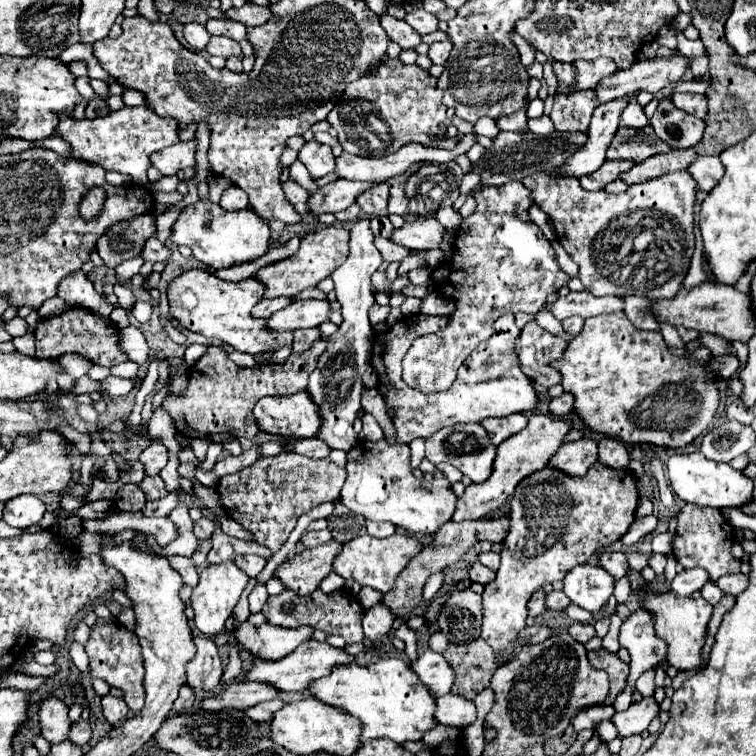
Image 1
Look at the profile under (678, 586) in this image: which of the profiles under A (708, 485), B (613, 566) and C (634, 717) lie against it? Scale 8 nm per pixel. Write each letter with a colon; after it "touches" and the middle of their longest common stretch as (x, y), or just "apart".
A: apart
B: apart
C: apart

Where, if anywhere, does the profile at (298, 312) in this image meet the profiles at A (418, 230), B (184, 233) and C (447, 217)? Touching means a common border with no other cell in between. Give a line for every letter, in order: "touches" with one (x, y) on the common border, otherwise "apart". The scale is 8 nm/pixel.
A: apart
B: apart
C: apart

